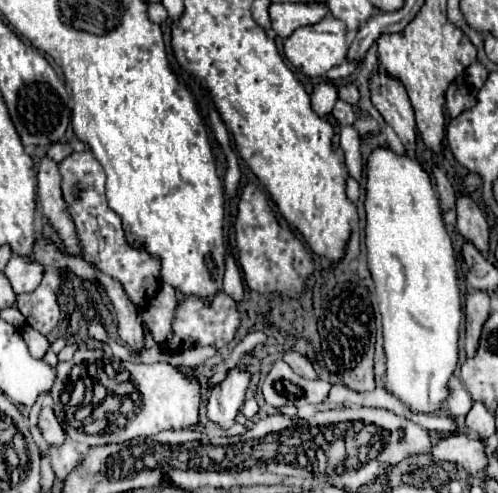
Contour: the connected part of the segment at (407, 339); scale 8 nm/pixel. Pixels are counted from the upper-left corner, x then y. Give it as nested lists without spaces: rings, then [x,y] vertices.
[[[376,149],[368,159],[368,183],[366,183],[366,249],[368,249],[368,269],[376,283],[376,299],[382,313],[382,335],[384,335],[384,353],[386,353],[386,391],[392,393],[398,401],[402,401],[412,413],[436,413],[442,409],[444,401],[448,399],[448,381],[458,365],[458,335],[460,325],[464,319],[462,301],[458,291],[458,277],[456,277],[456,259],[452,241],[444,229],[440,205],[436,191],[432,187],[430,175],[424,173],[422,165],[406,155],[396,155],[392,149]]]

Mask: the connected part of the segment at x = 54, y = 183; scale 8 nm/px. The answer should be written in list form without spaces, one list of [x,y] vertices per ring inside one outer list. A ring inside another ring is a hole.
[[[44,157],[38,165],[38,201],[40,201],[40,211],[48,217],[50,225],[56,229],[58,237],[62,239],[64,251],[74,257],[82,257],[82,247],[76,235],[74,221],[66,209],[66,201],[62,197],[62,179],[58,165]]]

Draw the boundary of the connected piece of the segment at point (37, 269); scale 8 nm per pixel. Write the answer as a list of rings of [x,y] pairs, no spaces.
[[[10,257],[6,269],[4,269],[4,275],[8,277],[12,289],[16,295],[22,295],[22,293],[32,293],[38,285],[40,285],[40,279],[42,279],[42,265],[28,259],[28,257]]]

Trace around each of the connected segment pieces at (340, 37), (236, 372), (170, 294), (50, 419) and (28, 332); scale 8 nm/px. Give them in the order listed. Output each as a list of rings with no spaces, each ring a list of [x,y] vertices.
[[[326,17],[326,19],[322,19],[316,25],[300,27],[284,43],[284,55],[286,55],[286,59],[292,63],[294,69],[298,69],[300,73],[304,73],[308,77],[326,77],[326,73],[332,67],[342,65],[346,61],[346,53],[348,53],[346,27],[336,17]]]
[[[240,367],[232,369],[228,379],[216,385],[208,399],[208,419],[218,429],[230,429],[236,425],[236,415],[244,403],[244,393],[250,385],[250,373]]]
[[[164,283],[160,285],[158,293],[148,301],[148,305],[140,311],[142,323],[158,347],[162,347],[162,343],[172,337],[172,319],[176,307],[178,307],[176,291]]]
[[[48,405],[42,407],[42,411],[40,411],[40,415],[38,415],[38,429],[42,431],[44,439],[46,439],[50,445],[62,445],[64,439],[66,439],[60,423],[58,423],[56,417],[54,417],[52,407],[48,407]]]
[[[28,325],[24,327],[22,335],[24,335],[24,341],[26,341],[26,345],[28,345],[28,349],[30,349],[32,357],[36,357],[36,359],[44,359],[46,351],[50,349],[50,341],[48,341],[42,333],[34,331],[34,329],[32,329],[32,327],[28,327]]]

